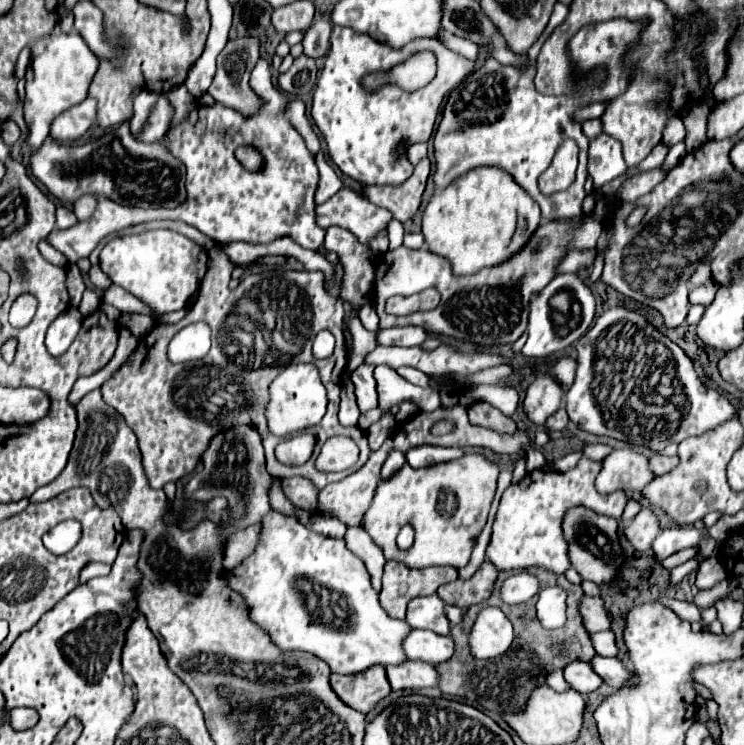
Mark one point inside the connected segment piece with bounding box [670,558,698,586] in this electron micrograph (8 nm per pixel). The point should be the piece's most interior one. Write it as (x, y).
(678, 573)

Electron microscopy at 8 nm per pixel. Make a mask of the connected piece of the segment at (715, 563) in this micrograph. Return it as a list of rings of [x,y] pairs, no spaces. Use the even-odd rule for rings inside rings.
[[[716,556],[706,558],[696,572],[696,582],[694,584],[696,584],[698,590],[710,590],[714,584],[718,584],[718,578],[724,578],[726,574],[728,572],[726,572],[720,558],[716,558]]]

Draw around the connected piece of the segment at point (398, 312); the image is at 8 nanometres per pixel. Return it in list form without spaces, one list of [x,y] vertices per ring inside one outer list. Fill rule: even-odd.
[[[434,288],[426,289],[411,296],[392,296],[386,302],[385,310],[395,316],[406,316],[420,310],[431,310],[438,306],[440,294]],[[432,294],[432,302],[430,302]]]

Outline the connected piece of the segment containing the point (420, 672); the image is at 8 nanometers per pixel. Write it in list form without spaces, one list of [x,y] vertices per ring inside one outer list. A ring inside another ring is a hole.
[[[408,660],[402,666],[388,666],[388,680],[392,690],[414,690],[438,686],[438,672],[434,666],[418,660]]]

